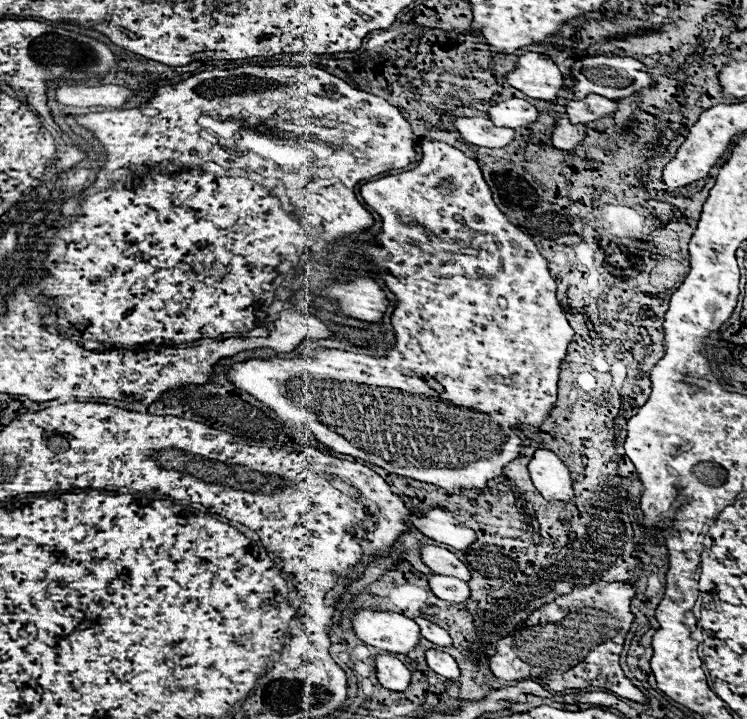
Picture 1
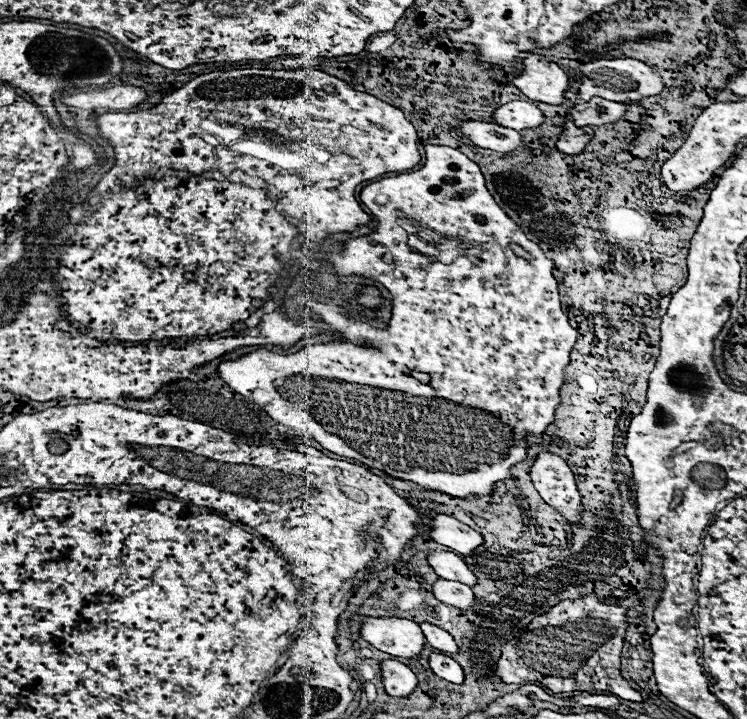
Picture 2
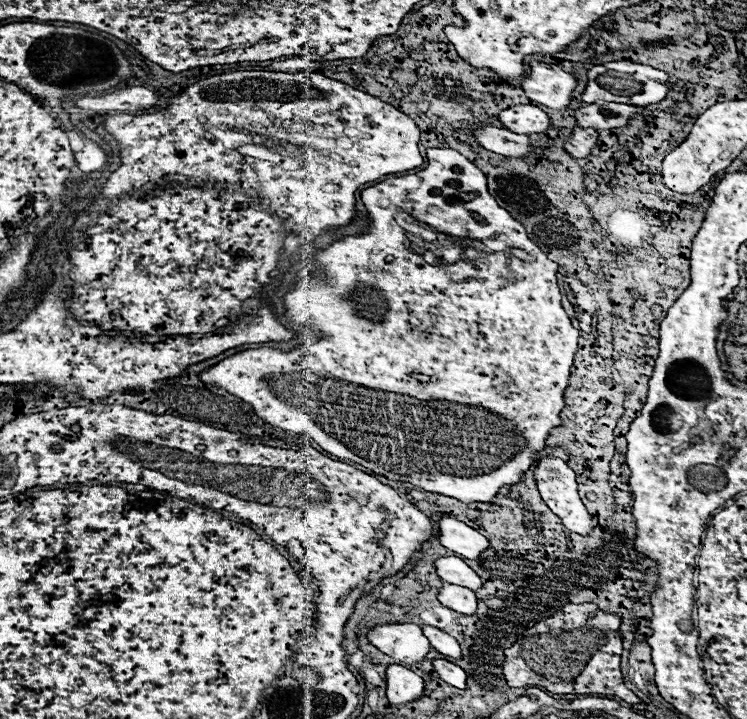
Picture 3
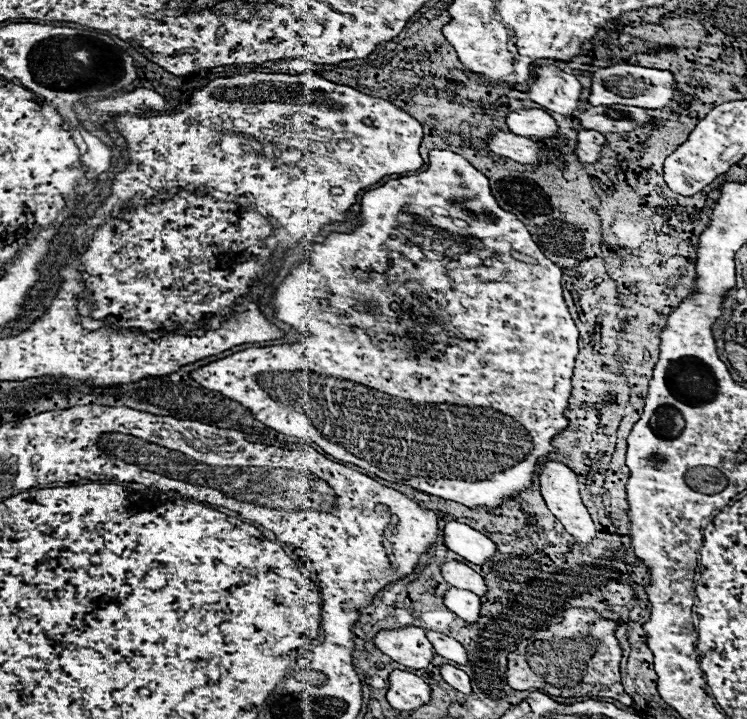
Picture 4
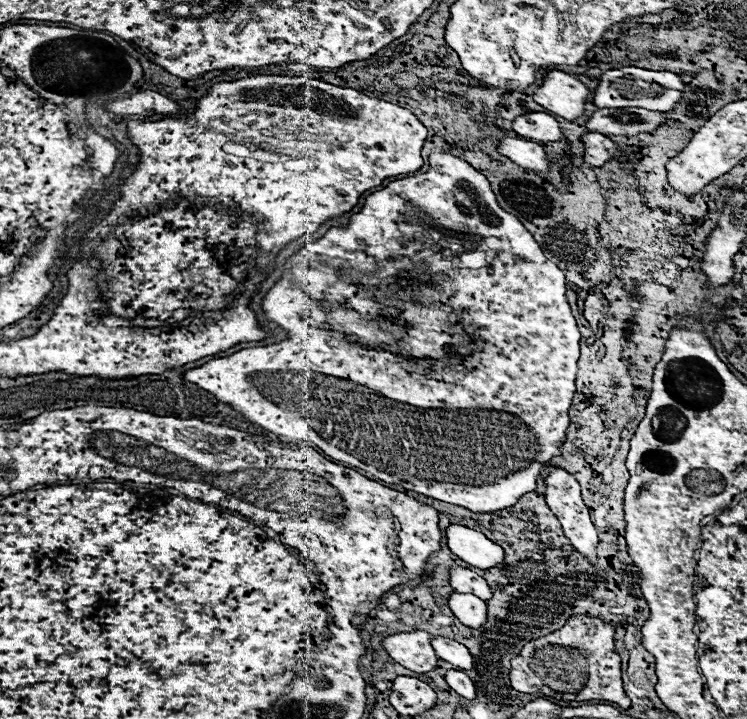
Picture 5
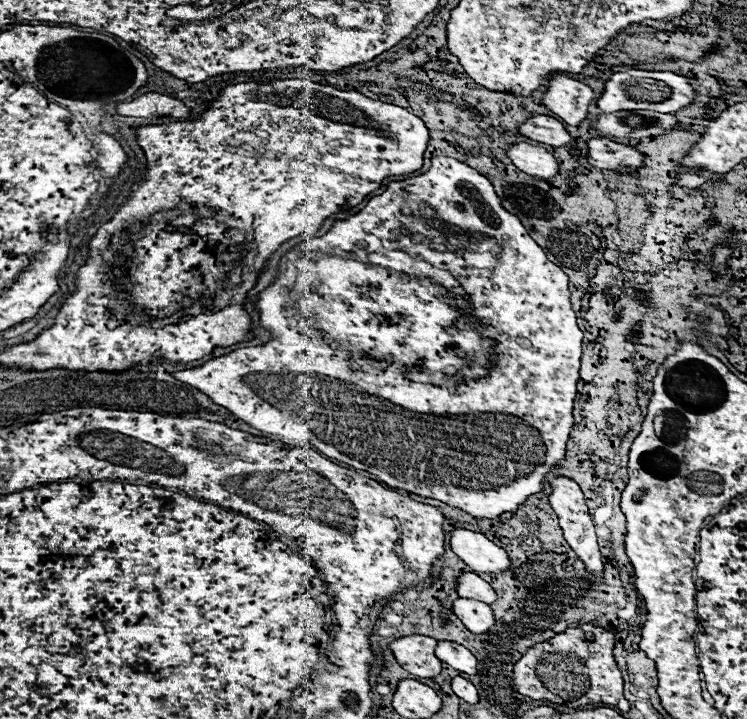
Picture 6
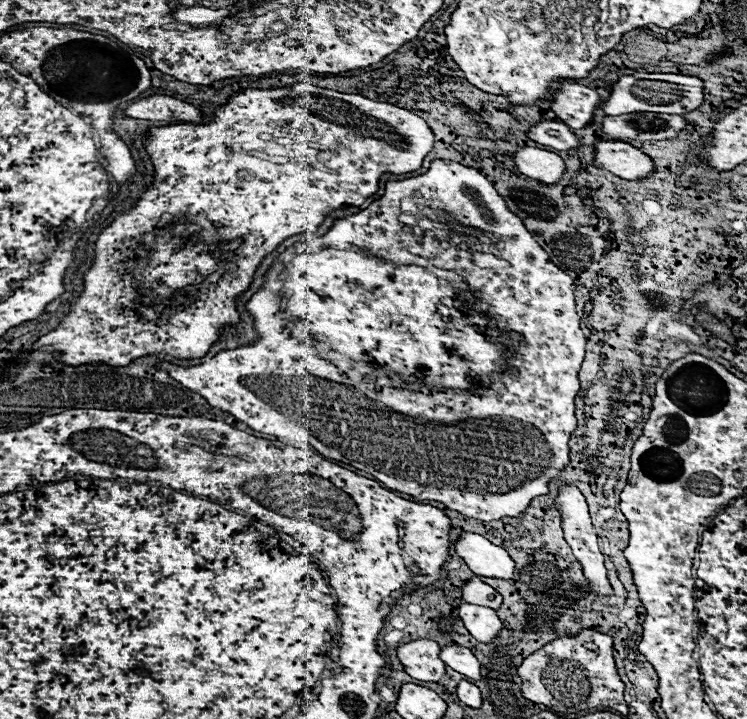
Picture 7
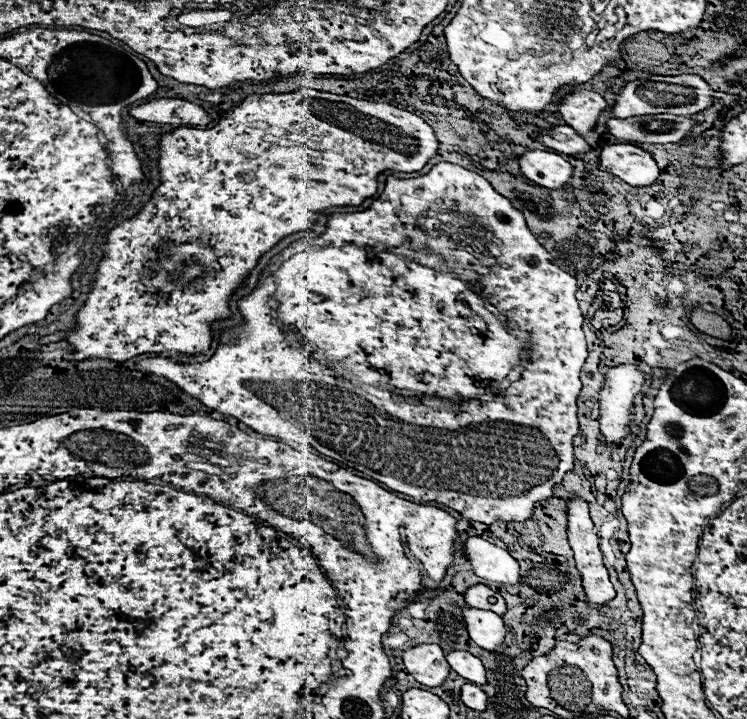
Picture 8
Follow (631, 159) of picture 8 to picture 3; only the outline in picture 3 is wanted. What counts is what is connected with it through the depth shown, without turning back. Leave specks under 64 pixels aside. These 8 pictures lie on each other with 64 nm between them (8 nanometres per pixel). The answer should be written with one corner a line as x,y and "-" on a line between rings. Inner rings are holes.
574,128
572,136
568,142
564,142
564,150
572,156
572,158
586,158
590,154
590,150
594,148
598,140
598,132
592,128

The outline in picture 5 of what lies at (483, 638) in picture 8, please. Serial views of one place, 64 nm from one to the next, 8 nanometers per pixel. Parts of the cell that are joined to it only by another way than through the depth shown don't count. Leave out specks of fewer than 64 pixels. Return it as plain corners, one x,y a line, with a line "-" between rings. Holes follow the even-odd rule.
452,592
448,598
448,606
456,614
456,618
470,628
480,628
486,622
486,602
478,596

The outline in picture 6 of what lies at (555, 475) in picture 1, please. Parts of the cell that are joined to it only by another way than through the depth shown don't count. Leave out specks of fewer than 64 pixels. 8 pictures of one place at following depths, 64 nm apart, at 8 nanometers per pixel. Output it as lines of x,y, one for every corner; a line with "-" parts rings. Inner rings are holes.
556,476
550,480
550,486
552,486
552,492
548,496
550,500
550,506
554,508
556,516
560,518
560,526
564,530
564,538
568,540
570,548
578,554
580,560
584,560
586,568
594,574
594,576
600,576
602,574
602,556
600,556
600,550
598,550
598,542
596,542
596,532
594,532
594,524
590,520
590,514
588,514
588,506
584,504
584,496
578,488
578,484
566,476

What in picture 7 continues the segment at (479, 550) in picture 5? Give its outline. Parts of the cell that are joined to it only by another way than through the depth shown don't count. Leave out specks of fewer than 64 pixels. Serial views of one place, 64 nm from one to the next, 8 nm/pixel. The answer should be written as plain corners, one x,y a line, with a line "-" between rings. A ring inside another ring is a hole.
462,532
454,542
454,548
476,576
510,580
514,574
514,562
508,552
480,534

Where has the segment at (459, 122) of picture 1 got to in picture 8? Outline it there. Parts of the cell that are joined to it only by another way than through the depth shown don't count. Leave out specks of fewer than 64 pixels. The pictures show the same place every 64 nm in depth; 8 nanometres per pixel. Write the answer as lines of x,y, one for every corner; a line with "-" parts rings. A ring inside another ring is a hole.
528,150
518,158
522,174
544,188
564,188
570,180
572,166
556,152

